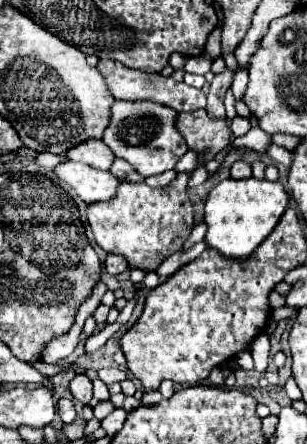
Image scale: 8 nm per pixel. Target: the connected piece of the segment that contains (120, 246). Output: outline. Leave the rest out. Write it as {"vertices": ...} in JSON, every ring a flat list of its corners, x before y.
{"vertices":[[192,171,178,173,176,179,162,189,150,189,146,183,122,181,112,199,102,203,90,203,86,207,86,213,96,243,106,253,126,255,130,267,156,271,168,255,180,251,182,243,188,239,194,227,194,211,186,193,190,177]]}

